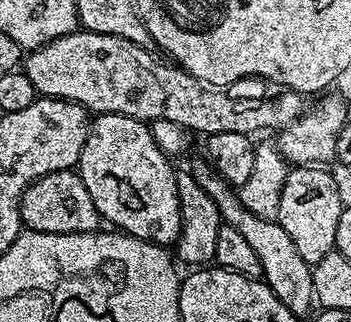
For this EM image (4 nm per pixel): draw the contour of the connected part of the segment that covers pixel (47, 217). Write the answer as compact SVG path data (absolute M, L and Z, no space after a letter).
M58 170L29 184L20 199L20 222L29 232L42 234L78 234L94 232L101 227L102 217L82 182L79 171Z

